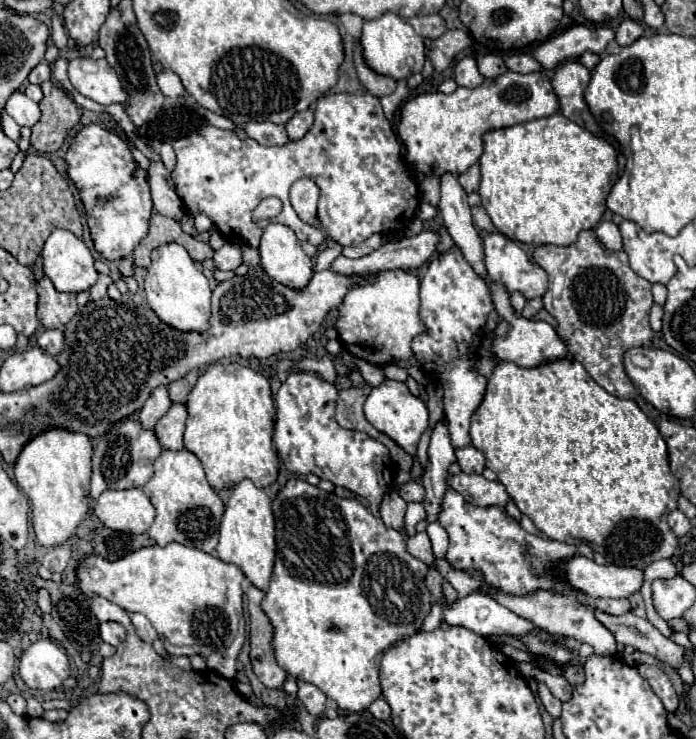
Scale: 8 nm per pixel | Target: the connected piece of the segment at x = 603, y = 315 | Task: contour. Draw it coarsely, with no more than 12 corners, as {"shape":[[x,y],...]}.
{"shape":[[593,230],[539,246],[545,310],[609,394],[649,346],[651,282]]}

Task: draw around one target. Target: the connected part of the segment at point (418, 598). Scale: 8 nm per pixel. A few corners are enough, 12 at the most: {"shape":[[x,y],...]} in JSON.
{"shape":[[291,478],[263,612],[341,710],[431,610],[427,564],[359,500]]}

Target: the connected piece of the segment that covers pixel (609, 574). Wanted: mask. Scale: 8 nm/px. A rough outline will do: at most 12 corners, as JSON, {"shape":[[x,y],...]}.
{"shape":[[573,556],[559,570],[589,598],[629,598],[643,568]]}

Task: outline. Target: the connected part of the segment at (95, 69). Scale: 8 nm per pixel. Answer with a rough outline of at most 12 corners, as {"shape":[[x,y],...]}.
{"shape":[[107,60],[69,62],[71,84],[87,98],[125,106],[127,94]]}

